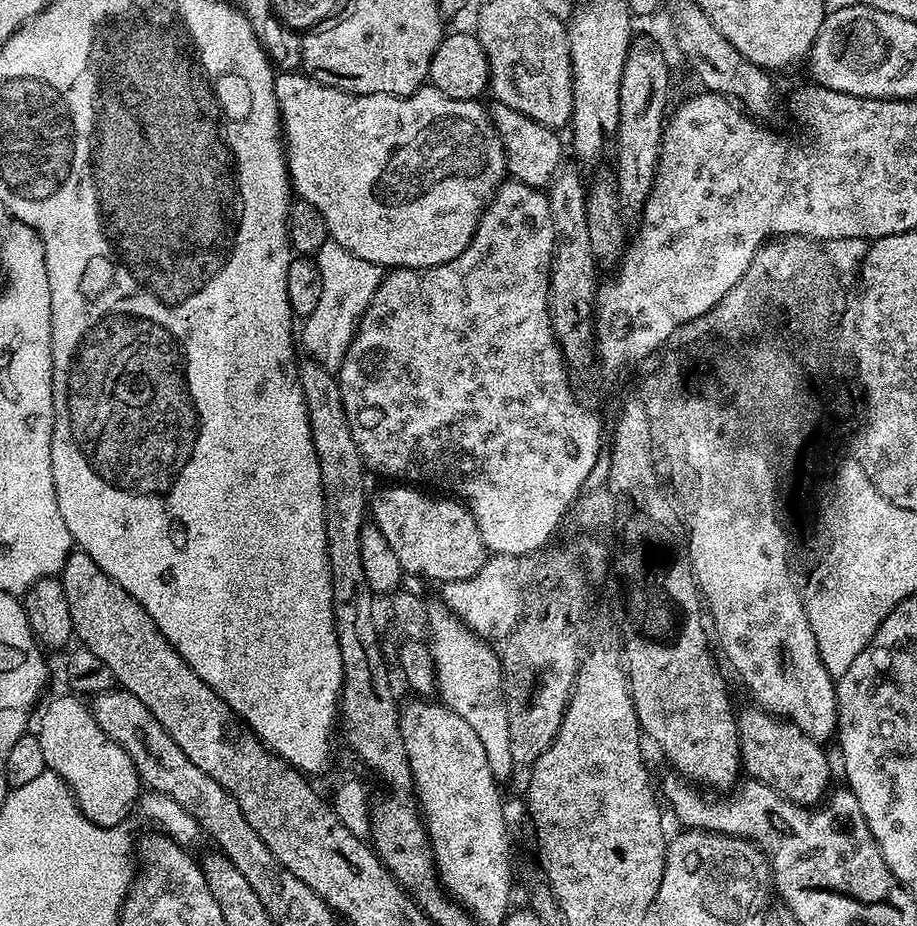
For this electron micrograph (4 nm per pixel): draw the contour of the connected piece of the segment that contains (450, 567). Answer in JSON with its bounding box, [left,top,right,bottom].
[370,482,486,582]

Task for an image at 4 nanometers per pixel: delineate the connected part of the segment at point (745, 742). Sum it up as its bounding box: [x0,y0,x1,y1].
[738,706,832,806]

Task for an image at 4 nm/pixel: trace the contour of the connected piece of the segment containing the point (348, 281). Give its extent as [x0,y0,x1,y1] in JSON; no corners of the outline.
[303,238,386,369]

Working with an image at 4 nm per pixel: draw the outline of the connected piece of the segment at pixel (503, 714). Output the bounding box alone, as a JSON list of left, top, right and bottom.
[428,606,516,780]

